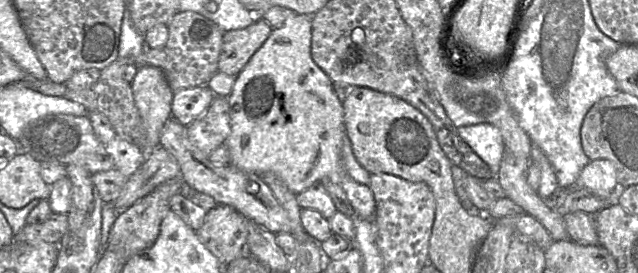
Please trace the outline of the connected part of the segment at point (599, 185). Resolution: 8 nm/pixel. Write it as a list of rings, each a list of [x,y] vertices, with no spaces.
[[[608,159],[591,160],[581,171],[574,187],[591,190],[608,204],[616,204],[619,200],[616,168]]]

